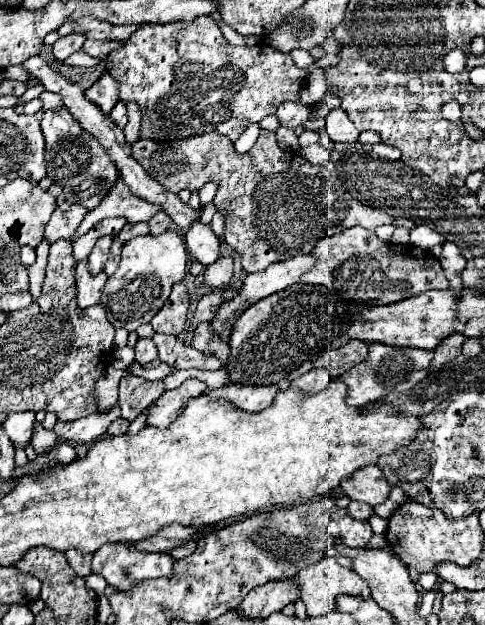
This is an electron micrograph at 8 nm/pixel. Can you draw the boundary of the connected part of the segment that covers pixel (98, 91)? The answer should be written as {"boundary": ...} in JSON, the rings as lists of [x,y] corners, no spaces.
{"boundary":[[[103,74],[101,80],[97,80],[89,90],[87,90],[87,98],[97,104],[105,114],[109,114],[113,110],[113,106],[119,102],[119,92],[117,92],[119,84],[111,78],[111,74]]]}

